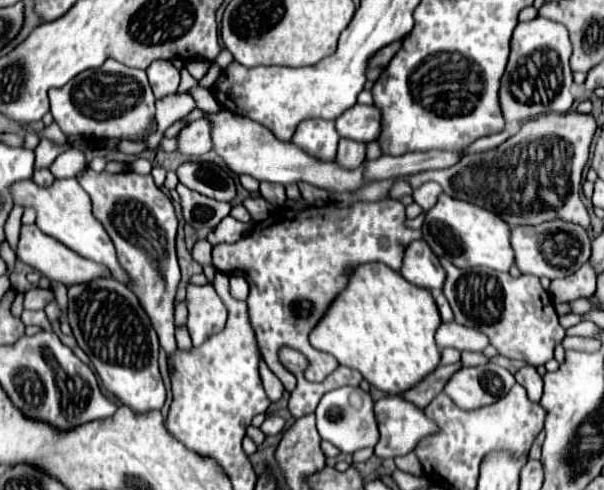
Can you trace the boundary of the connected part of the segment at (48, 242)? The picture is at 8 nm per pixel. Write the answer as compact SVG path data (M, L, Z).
M23 224L21 226L21 236L19 236L19 246L17 246L17 258L23 260L25 264L33 266L35 270L39 270L43 276L47 276L49 280L59 280L65 286L71 284L81 284L81 282L89 282L93 278L99 276L109 276L109 272L101 266L95 264L91 260L81 258L79 254L75 254L73 250L69 250L67 246L63 246L61 242L49 238L47 234L43 234L35 224Z

